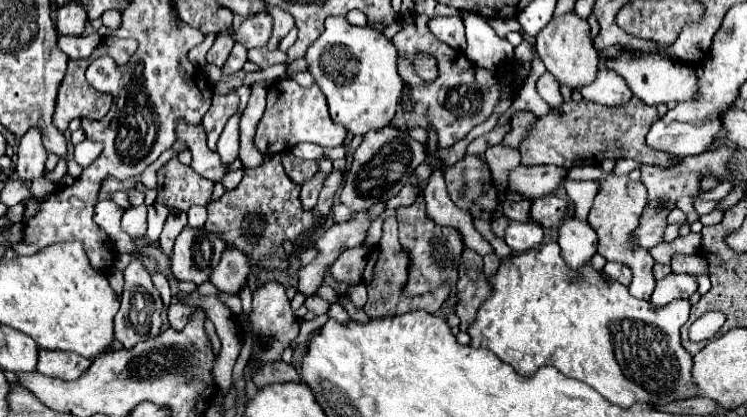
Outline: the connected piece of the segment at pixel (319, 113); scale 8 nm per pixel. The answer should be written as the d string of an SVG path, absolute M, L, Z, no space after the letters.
M284 79L274 83L268 89L268 105L264 117L258 123L258 151L264 155L276 155L292 149L298 143L310 141L320 147L338 147L346 139L346 131L338 127L326 107L326 97L320 87L314 83L312 87L302 87L292 79Z

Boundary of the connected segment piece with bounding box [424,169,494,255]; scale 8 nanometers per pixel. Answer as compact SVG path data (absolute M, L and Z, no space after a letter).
M436 169L430 175L428 187L424 191L424 199L426 199L426 211L430 213L430 217L440 225L458 229L466 247L474 249L478 255L488 255L494 251L492 245L476 231L472 223L472 215L468 211L462 211L450 201L442 179L442 169Z

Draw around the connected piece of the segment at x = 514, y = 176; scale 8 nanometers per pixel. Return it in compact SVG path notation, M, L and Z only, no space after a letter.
M518 165L508 175L508 189L528 199L538 199L542 195L550 195L562 183L564 173L566 173L564 169L550 165L536 167Z

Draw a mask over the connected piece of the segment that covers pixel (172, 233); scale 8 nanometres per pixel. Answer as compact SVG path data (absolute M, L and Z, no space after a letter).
M172 209L172 211L168 213L164 231L162 231L162 235L160 235L160 245L162 245L162 251L164 251L166 257L172 255L174 241L176 241L176 237L180 235L180 231L182 231L184 227L186 227L186 211Z

